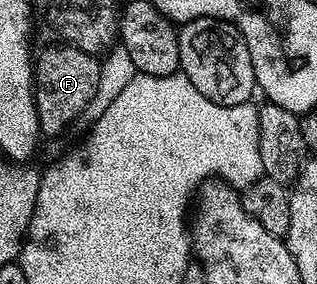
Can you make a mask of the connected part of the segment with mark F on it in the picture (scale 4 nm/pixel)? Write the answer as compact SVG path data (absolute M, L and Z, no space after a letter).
M50 46L34 63L34 103L38 113L38 128L43 135L54 138L74 121L81 119L85 106L97 90L99 59L75 46Z

